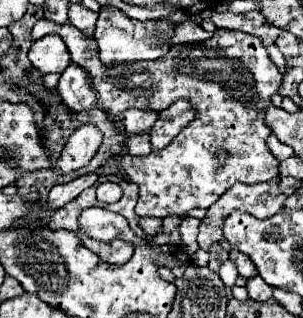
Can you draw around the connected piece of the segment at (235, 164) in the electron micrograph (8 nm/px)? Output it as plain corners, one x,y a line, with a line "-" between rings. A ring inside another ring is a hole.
40,19
32,29
32,39
42,39
50,33
64,39
71,61
88,73
96,93
100,93
104,109
118,123
120,131
120,113
130,107
160,111
176,99
188,99
198,109
198,117
186,127
186,131
180,131
170,147
152,151
146,157
122,157
122,169
130,181
138,185
138,217
164,219
174,213
186,215
194,207
208,209
238,181
254,185
278,177
278,159
266,147
266,137
272,131
264,123
264,111
270,105
270,97
280,89
282,73
272,63
256,35
232,31
232,45
228,47
220,47
216,35
204,43
174,45
174,51
158,61
102,67
96,41
88,39
84,31
70,23
58,25
-
218,151
228,153
224,163
218,161

